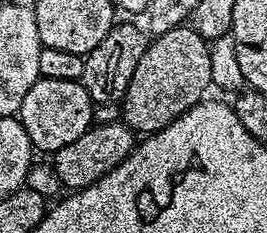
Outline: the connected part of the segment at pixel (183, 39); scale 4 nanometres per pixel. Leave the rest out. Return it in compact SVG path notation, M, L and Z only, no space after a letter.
M182 24L156 35L140 57L135 72L131 75L131 82L127 85L126 94L119 102L120 121L138 135L148 136L167 128L167 124L171 124L183 112L187 112L202 101L208 95L205 93L213 82L213 58L209 55L209 46L210 43L206 38L199 36L199 32L189 24Z

